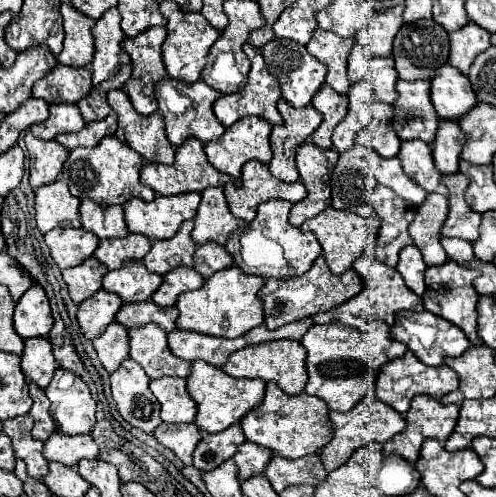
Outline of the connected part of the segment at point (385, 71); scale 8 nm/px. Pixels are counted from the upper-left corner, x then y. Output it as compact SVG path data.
M372 58L370 60L370 72L374 78L374 98L384 104L394 104L398 98L396 92L396 68L392 58Z

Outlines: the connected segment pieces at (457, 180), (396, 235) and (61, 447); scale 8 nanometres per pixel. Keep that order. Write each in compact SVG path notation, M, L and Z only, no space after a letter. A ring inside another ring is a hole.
M462 172L452 174L452 176L442 176L442 182L450 190L450 214L448 220L442 226L442 236L450 238L462 238L466 242L474 242L478 238L478 228L480 228L480 216L470 210L466 202L466 190L468 190L468 180Z
M380 184L372 188L366 200L382 220L378 246L376 246L376 258L394 268L398 262L400 250L406 246L414 246L408 234L408 226L414 220L416 206L406 202L398 194L394 194L394 190Z
M54 432L44 442L44 458L48 462L60 462L64 466L76 466L80 460L96 460L98 446L94 444L92 436L66 436L62 432Z

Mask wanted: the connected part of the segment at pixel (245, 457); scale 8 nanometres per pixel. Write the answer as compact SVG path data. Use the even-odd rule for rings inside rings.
M242 442L242 446L238 446L236 454L232 456L232 460L238 466L240 480L262 474L266 464L270 462L270 458L272 458L272 452L268 448L262 448L262 446L252 444L252 442Z

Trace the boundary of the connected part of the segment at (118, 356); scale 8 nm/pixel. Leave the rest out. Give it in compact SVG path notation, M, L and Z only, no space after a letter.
M112 322L104 332L102 336L94 338L94 348L98 352L98 358L102 362L102 366L108 370L108 372L114 372L120 362L128 356L128 330L118 324L118 322Z

